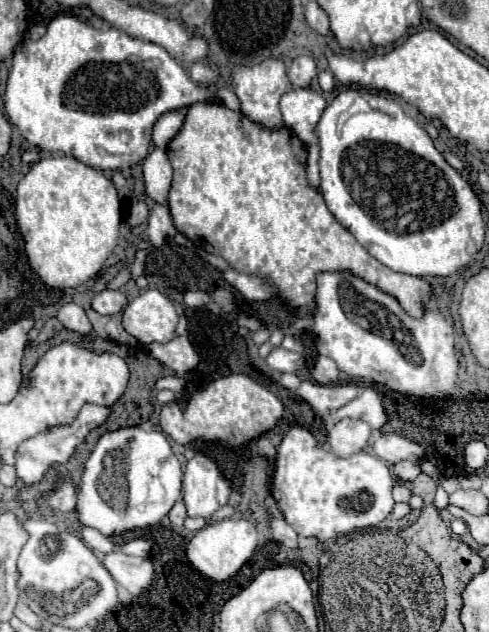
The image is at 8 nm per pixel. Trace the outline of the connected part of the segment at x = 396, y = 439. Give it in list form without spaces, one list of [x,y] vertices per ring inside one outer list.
[[[384,433],[372,443],[372,451],[388,461],[388,463],[400,463],[400,461],[412,461],[418,463],[426,455],[426,447],[404,437],[398,433]]]

